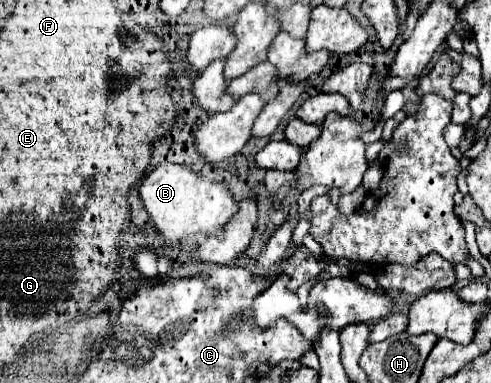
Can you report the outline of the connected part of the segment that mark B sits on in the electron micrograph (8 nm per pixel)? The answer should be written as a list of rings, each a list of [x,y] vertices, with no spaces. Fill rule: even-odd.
[[[161,163],[141,185],[139,199],[149,213],[155,229],[169,241],[181,241],[191,235],[219,235],[227,221],[237,213],[237,203],[221,183],[203,179],[199,173],[173,163]]]

